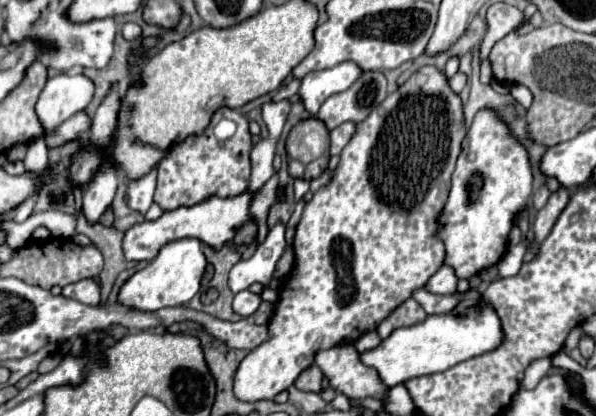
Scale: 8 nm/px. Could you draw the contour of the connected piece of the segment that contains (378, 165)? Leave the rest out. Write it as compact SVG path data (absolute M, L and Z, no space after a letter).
M437 66L419 68L363 122L357 122L357 130L343 148L331 182L321 186L305 204L293 238L295 264L277 290L279 298L267 324L269 338L241 360L235 374L235 396L239 400L275 398L303 370L313 366L313 356L319 350L351 344L363 334L377 330L397 306L411 298L413 290L423 288L433 272L443 266L445 246L437 236L441 230L439 214L449 196L451 174L465 134L461 98L451 90L445 72Z

